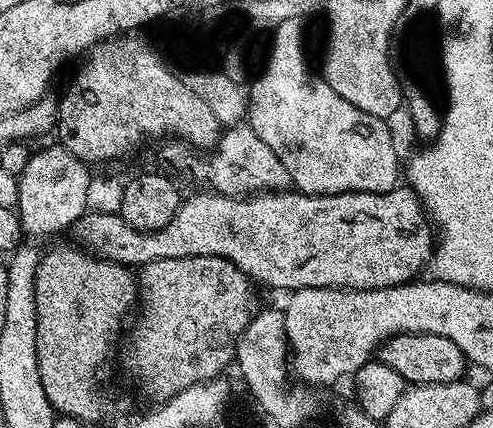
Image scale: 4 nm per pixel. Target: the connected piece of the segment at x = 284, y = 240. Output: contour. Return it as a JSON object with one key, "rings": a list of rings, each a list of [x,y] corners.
{"rings":[[[396,187],[390,189],[387,193],[334,193],[325,195],[324,193],[301,193],[298,191],[272,191],[270,193],[257,193],[254,195],[243,195],[240,197],[224,197],[221,193],[214,191],[199,191],[191,198],[187,197],[182,202],[175,215],[161,227],[160,230],[154,230],[151,233],[137,230],[131,227],[125,221],[121,213],[112,211],[112,213],[94,213],[88,211],[75,222],[73,232],[80,241],[86,252],[103,258],[105,261],[113,261],[116,265],[125,265],[128,267],[142,267],[156,261],[157,259],[185,259],[186,257],[224,257],[235,264],[242,273],[246,273],[252,282],[263,285],[271,284],[275,289],[287,289],[294,291],[296,289],[308,289],[309,287],[325,287],[326,289],[388,289],[394,285],[406,285],[414,282],[420,276],[419,272],[428,268],[433,252],[433,226],[428,218],[427,211],[420,203],[418,197],[407,187]]]}

